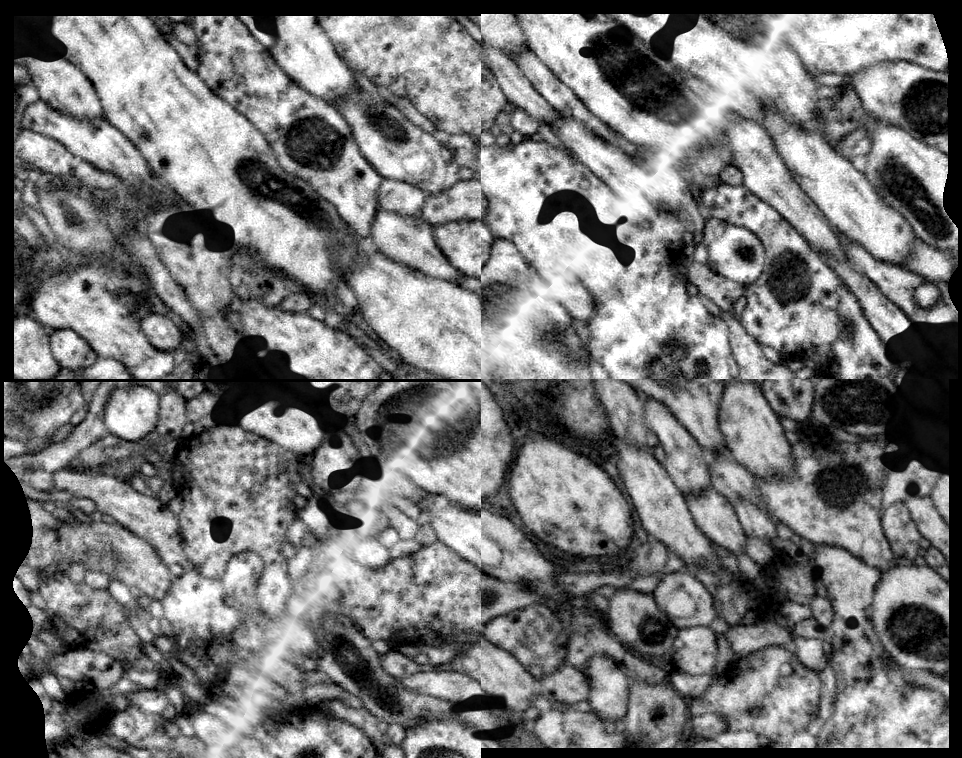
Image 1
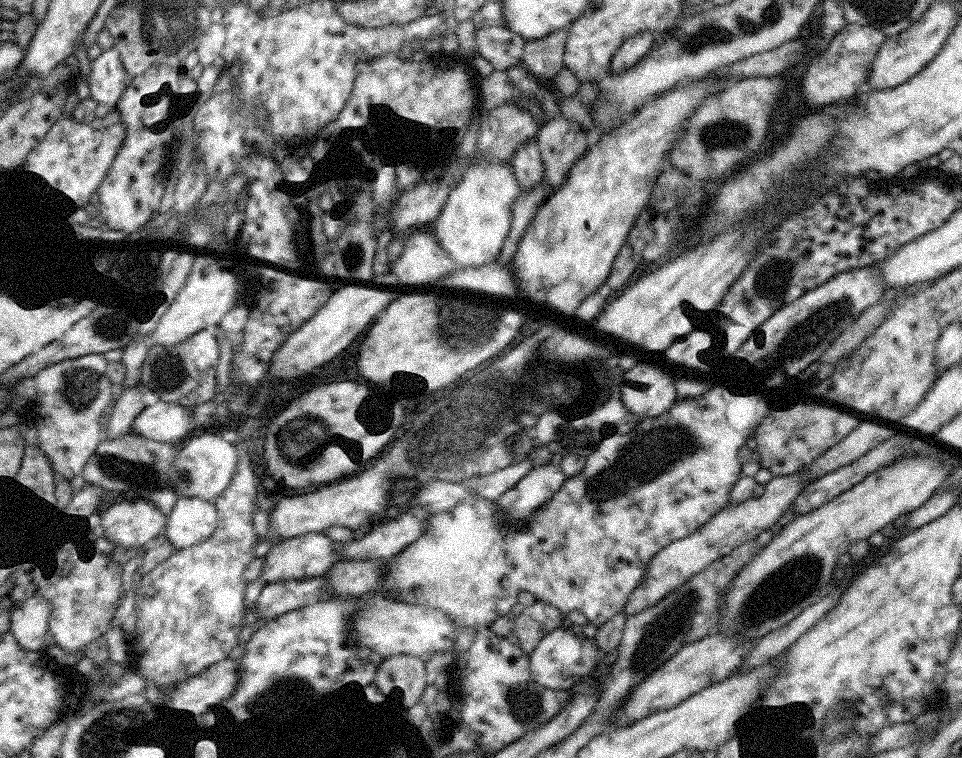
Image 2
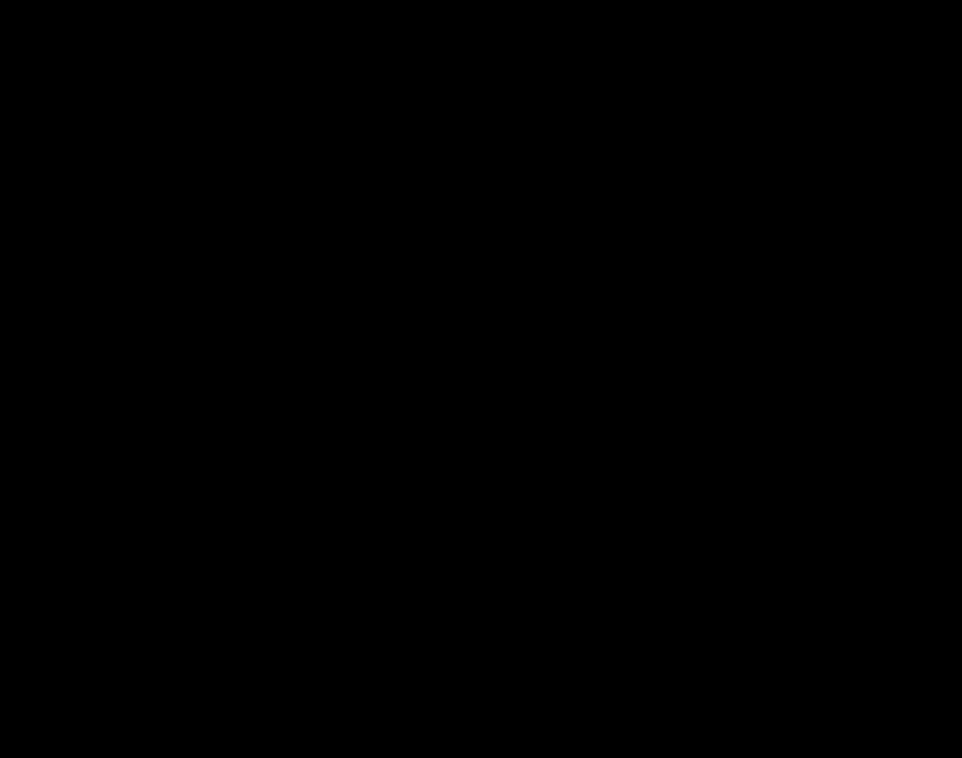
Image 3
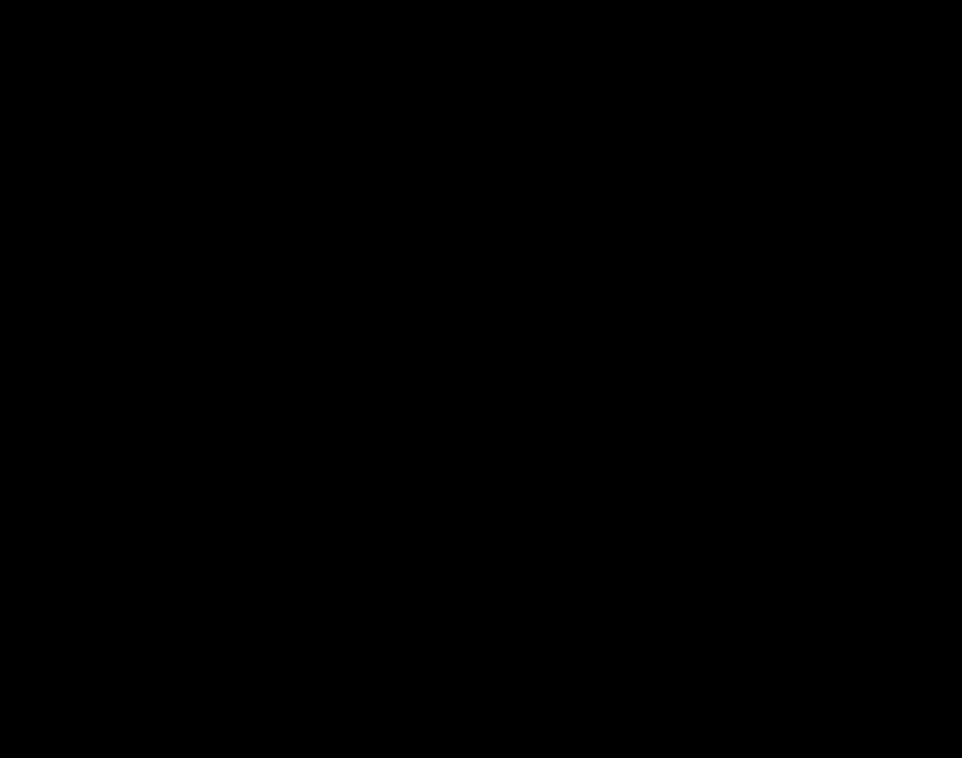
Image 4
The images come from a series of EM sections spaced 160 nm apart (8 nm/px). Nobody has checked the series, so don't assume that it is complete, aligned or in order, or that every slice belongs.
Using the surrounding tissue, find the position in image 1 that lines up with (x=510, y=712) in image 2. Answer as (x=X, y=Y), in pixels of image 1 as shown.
(x=802, y=289)

